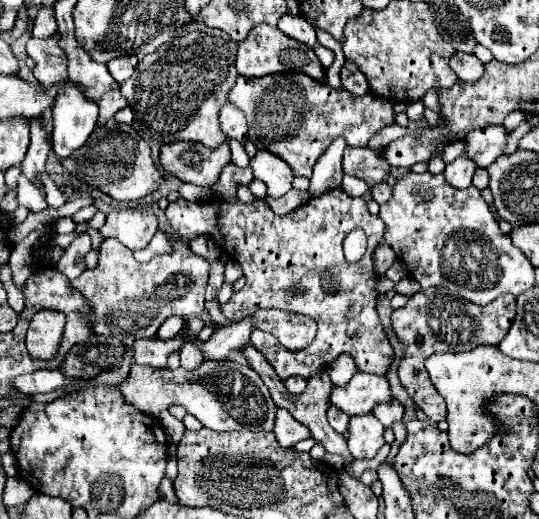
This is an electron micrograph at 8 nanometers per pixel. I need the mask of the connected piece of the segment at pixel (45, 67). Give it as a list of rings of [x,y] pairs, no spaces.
[[[59,34],[49,40],[31,38],[27,42],[27,54],[35,60],[33,76],[39,84],[51,86],[67,80],[67,58],[65,52],[57,46]]]

